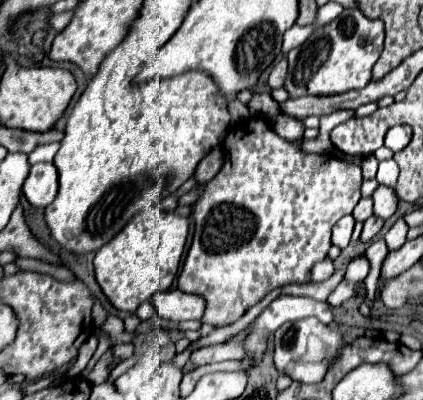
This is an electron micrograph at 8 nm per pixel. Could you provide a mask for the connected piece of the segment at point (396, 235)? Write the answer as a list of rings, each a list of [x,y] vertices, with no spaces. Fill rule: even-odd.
[[[399,218],[395,224],[393,224],[393,228],[385,234],[385,242],[387,242],[387,248],[389,248],[389,252],[393,252],[393,250],[399,250],[403,244],[405,244],[405,240],[407,240],[407,224],[405,224],[405,220],[403,218]]]

